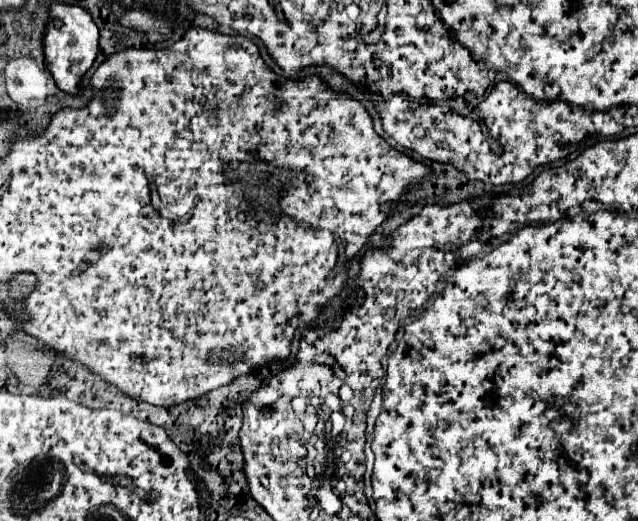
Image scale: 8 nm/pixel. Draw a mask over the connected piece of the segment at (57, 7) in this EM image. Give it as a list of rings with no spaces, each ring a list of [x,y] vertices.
[[[55,1],[49,9],[47,33],[43,37],[43,53],[45,65],[51,71],[55,83],[65,93],[77,93],[77,85],[87,69],[93,65],[99,51],[99,29],[91,19],[91,13],[79,5],[69,5]]]

